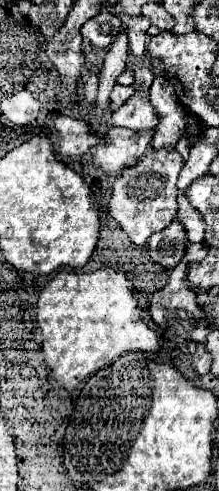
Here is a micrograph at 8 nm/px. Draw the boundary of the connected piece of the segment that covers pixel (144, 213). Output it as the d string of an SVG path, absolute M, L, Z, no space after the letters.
M154 149L148 151L134 167L122 171L122 175L114 181L114 193L110 199L110 215L120 223L120 227L128 233L128 237L136 245L144 245L152 233L162 231L168 223L174 221L178 213L176 203L176 181L184 167L184 159L178 151Z

